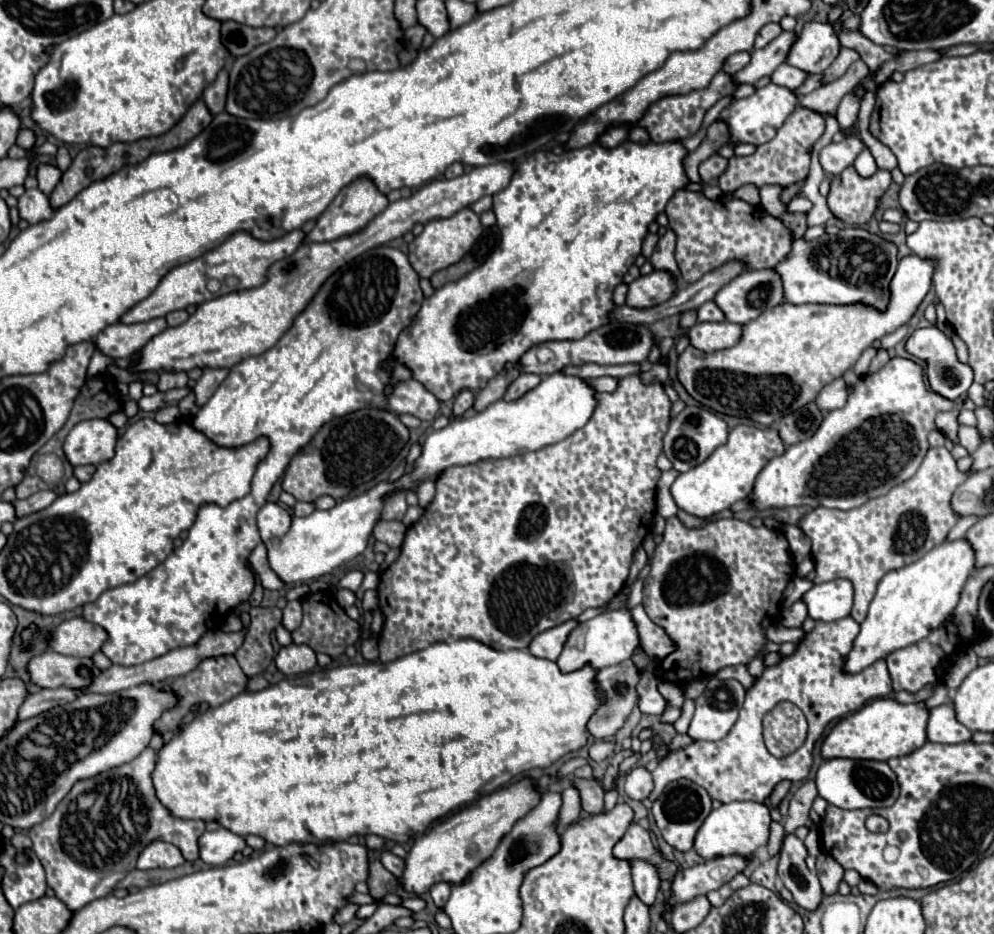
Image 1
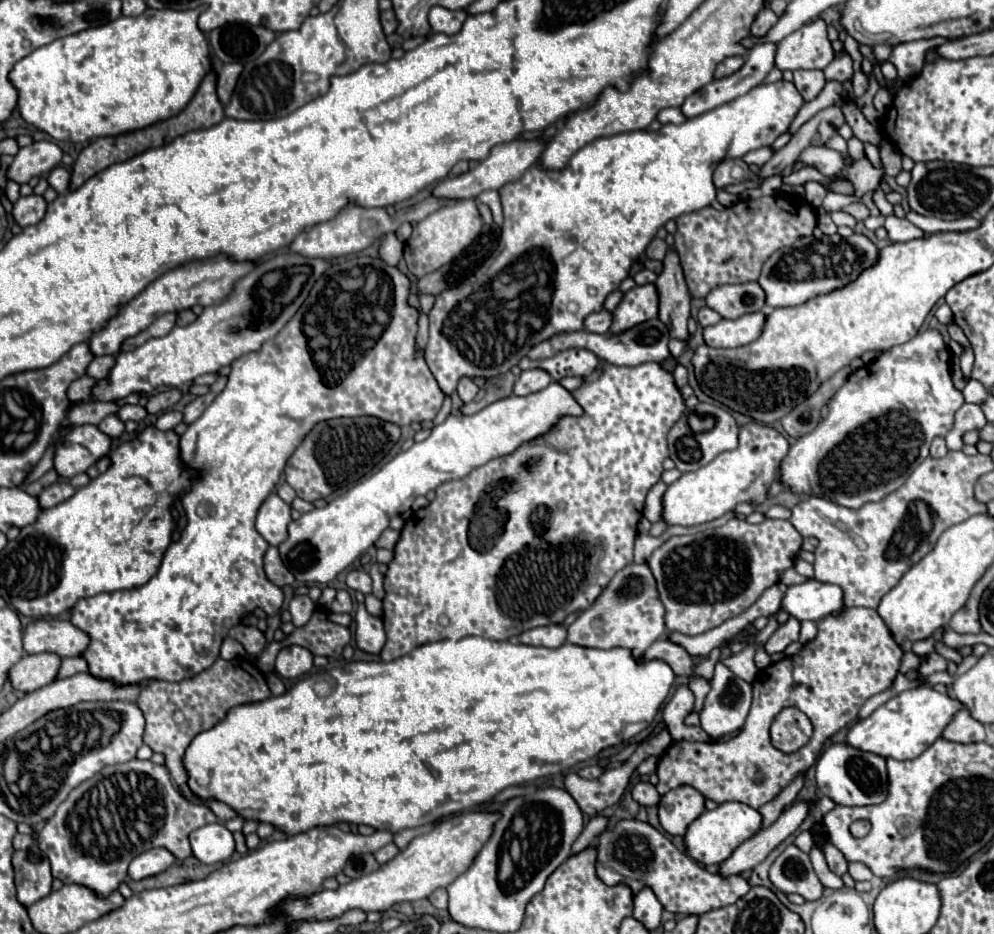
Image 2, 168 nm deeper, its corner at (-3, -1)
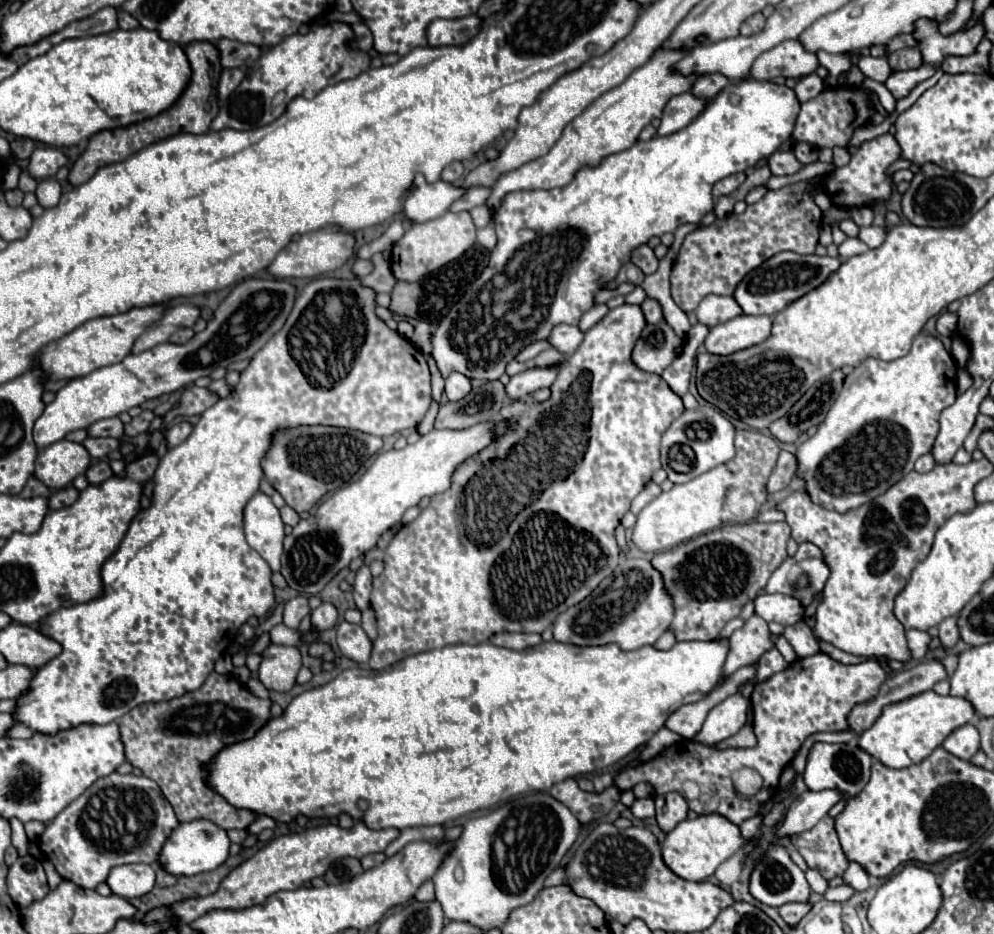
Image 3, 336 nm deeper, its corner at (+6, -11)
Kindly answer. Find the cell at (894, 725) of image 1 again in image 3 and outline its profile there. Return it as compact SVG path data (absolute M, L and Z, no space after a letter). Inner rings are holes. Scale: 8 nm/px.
M925 691L887 705L881 717L859 735L859 747L891 769L905 769L931 755L931 751L937 749L953 729L969 723L973 717L975 709L971 709L969 701L951 695L941 697L933 691Z

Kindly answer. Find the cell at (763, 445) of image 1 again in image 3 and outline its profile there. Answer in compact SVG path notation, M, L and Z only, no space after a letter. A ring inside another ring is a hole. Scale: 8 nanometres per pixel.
M751 429L737 431L735 449L737 455L731 461L717 465L715 469L691 479L689 483L673 485L671 491L653 499L637 515L637 523L633 527L633 543L641 551L659 553L697 535L713 531L725 523L745 523L747 513L749 521L755 519L759 507L763 505L763 495L767 499L765 483L777 463L781 449L771 435L763 435Z

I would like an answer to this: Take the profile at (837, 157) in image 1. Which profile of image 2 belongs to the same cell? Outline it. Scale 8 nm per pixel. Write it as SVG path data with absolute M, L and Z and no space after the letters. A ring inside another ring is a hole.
M806 147L802 153L800 153L800 159L804 165L810 165L814 169L818 169L822 175L826 177L832 177L832 175L838 175L844 171L844 157L834 151L834 149L828 149L828 147Z

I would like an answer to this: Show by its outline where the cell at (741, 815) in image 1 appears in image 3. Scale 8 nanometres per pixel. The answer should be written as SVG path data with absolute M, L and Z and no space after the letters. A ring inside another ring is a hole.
M701 815L697 819L681 821L671 833L667 833L663 841L663 861L675 875L687 881L703 881L711 877L725 859L735 855L743 847L743 843L745 839L741 837L739 827L727 821L727 817Z

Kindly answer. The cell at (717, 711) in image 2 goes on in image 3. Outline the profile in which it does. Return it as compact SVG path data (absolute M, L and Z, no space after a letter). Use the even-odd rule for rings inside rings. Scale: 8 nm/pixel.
M741 693L727 697L709 711L701 731L693 737L693 741L699 741L703 745L715 745L735 735L747 723L747 711L749 701Z

